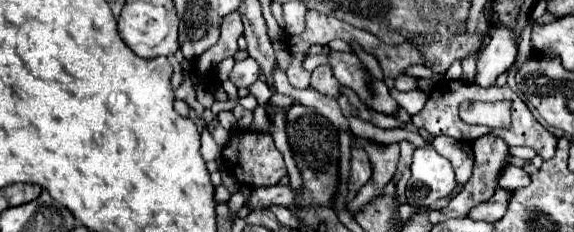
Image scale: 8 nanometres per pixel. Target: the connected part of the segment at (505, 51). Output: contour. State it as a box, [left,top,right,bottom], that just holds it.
[474,27,516,87]

